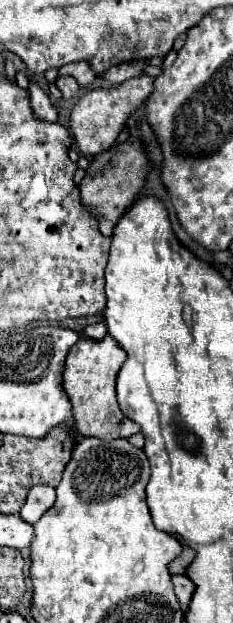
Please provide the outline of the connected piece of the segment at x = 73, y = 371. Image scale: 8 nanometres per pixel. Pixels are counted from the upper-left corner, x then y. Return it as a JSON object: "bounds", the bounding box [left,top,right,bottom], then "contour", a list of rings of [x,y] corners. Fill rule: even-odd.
{"bounds":[63,335,141,441],"contour":[[[81,335],[79,341],[71,347],[63,369],[63,389],[73,405],[75,429],[81,435],[111,441],[119,437],[127,439],[141,431],[135,421],[131,421],[121,413],[115,397],[115,377],[123,363],[125,363],[125,353],[111,335],[105,335],[101,341],[93,341]]]}

